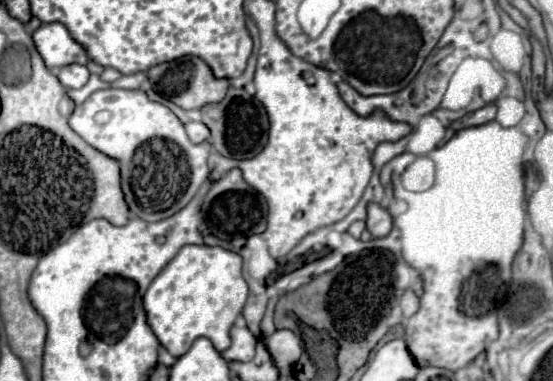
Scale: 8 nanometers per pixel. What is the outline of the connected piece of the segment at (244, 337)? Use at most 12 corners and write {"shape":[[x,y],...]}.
{"shape":[[231,328],[225,360],[249,362],[257,338],[247,328]]}

